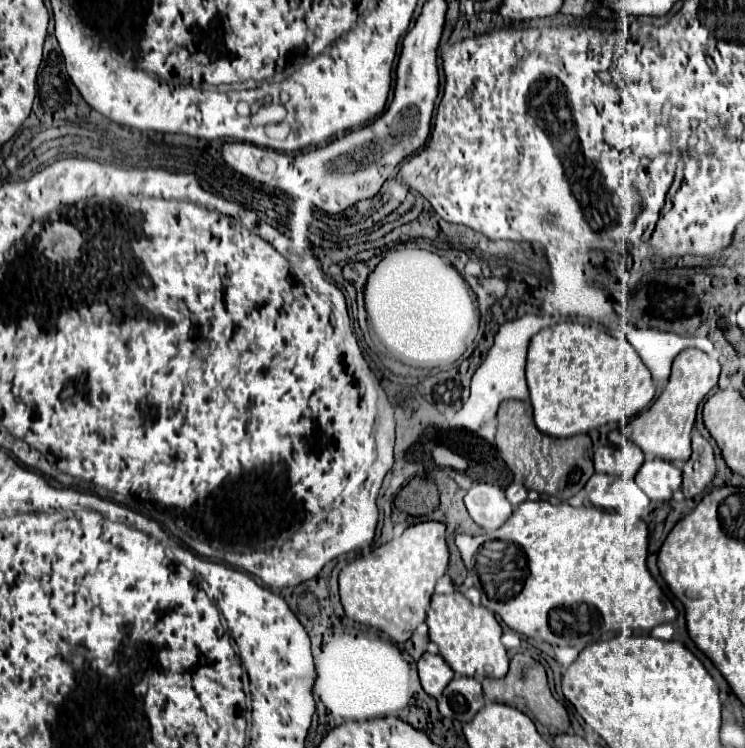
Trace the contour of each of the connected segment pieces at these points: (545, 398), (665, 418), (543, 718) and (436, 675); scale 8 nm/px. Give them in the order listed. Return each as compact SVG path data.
M574 322L546 326L530 338L526 354L526 380L538 430L556 438L582 434L608 422L632 418L652 402L656 392L648 368L626 338L616 338L602 330Z
M684 350L672 364L672 376L658 396L658 400L644 412L640 412L626 428L624 434L630 442L642 448L644 454L656 456L668 462L686 462L690 456L690 432L696 420L696 408L700 400L716 386L720 376L720 364L702 350Z
M516 654L510 660L510 670L504 678L484 678L482 688L484 688L484 696L490 702L514 706L520 712L524 712L528 718L532 718L536 724L542 724L546 728L554 728L558 732L566 732L566 728L570 726L566 708L558 700L554 700L554 696L548 688L548 678L546 678L544 666L526 654Z
M424 652L422 658L418 660L418 674L420 674L420 682L422 688L426 690L426 694L430 694L432 698L438 698L440 692L448 686L448 682L454 678L452 668L444 662L442 656L438 654L428 654Z

